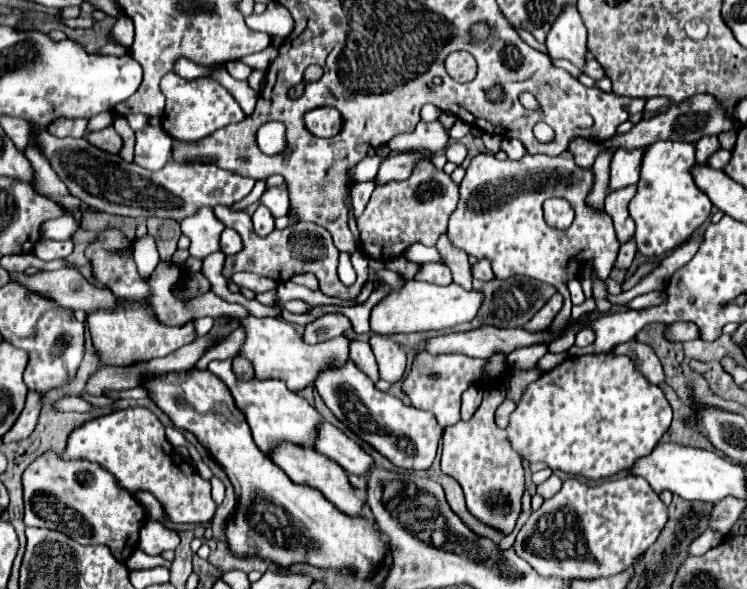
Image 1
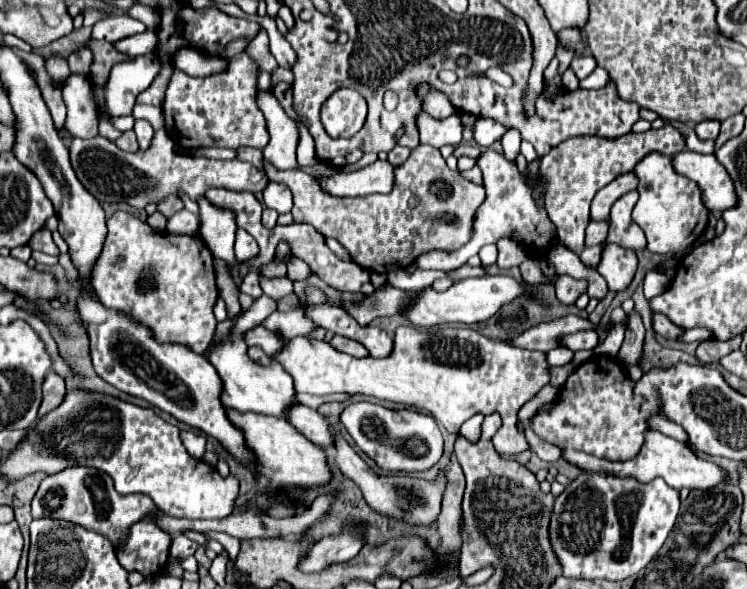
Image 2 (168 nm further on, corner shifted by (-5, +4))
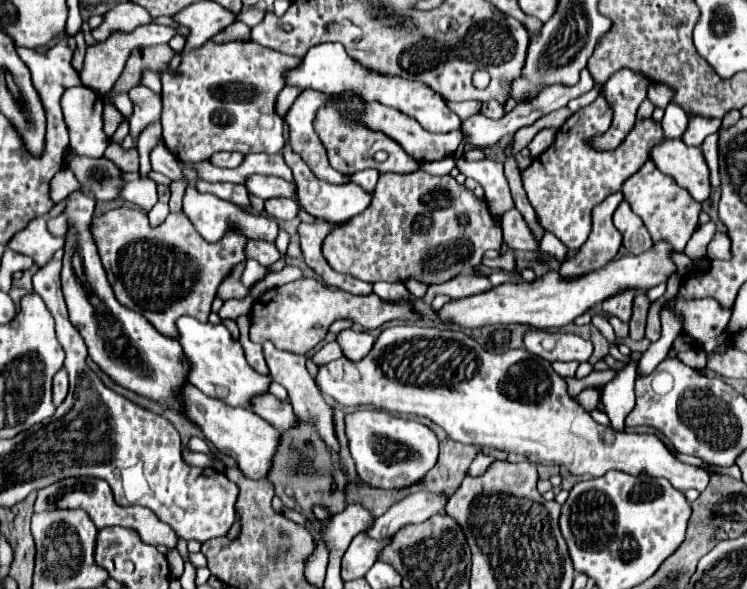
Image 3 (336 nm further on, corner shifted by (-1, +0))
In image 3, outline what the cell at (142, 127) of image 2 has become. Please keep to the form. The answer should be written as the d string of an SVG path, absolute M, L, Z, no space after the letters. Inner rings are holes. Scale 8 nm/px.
M137 85L129 91L129 97L133 101L133 117L129 119L131 123L131 137L137 139L141 135L141 131L159 121L161 117L161 97L157 93L153 93L151 89Z

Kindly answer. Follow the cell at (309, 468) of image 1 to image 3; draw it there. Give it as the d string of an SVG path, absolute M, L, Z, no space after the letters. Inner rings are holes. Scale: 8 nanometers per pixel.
M185 385L183 395L185 395L187 417L205 433L205 437L213 443L213 447L219 453L233 457L237 465L241 465L241 471L251 479L265 479L269 475L273 457L277 453L277 445L281 441L281 433L273 429L273 425L257 417L257 413L253 413L251 409L229 407L221 399L205 397L193 385Z

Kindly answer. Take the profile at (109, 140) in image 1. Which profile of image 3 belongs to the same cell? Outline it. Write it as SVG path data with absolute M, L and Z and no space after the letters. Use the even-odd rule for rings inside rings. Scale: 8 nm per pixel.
M105 105L105 109L103 109L103 129L105 129L107 137L113 137L121 119L123 119L123 115L115 109L115 105Z

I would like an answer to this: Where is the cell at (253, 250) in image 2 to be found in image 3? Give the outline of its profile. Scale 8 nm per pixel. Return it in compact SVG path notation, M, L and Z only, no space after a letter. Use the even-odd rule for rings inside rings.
M247 241L247 245L245 245L245 257L247 259L255 259L261 265L269 267L271 263L275 263L281 257L281 253L269 241Z

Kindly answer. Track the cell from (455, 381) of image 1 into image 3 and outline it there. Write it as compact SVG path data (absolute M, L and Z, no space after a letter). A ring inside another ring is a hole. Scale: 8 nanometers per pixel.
M395 325L395 327L389 327L385 331L393 331L393 339L377 339L377 347L371 351L369 357L365 357L363 361L355 363L355 361L349 361L349 359L337 359L337 361L331 361L329 365L321 365L317 369L317 377L315 377L315 383L317 387L321 389L323 395L329 395L333 397L337 403L345 405L345 407L359 407L359 405L373 405L377 409L387 409L387 411L395 411L395 413L411 413L411 415L419 415L419 417L427 417L431 419L433 423L437 423L439 427L445 429L445 433L449 435L449 439L453 441L461 441L461 443L467 443L467 445L477 445L477 447L491 447L491 449L499 449L499 451L505 451L505 453L517 453L517 455L523 455L527 457L531 463L541 463L541 465L565 465L569 467L569 471L573 475L579 475L579 477L601 477L605 475L607 471L615 469L615 471L625 471L629 475L649 475L649 477L665 477L671 485L675 485L679 491L687 491L687 489L697 489L697 491L703 491L709 483L709 475L705 469L699 469L699 467L691 467L691 465L685 465L681 461L677 461L673 457L673 453L663 445L663 441L657 437L657 435L639 435L639 433L627 433L627 431L615 431L613 427L603 427L599 423L593 421L593 417L581 407L575 403L573 397L569 397L567 393L567 387L565 387L565 381L563 377L559 377L551 363L525 351L525 349L509 349L505 353L491 353L491 351L485 351L475 339L471 339L467 333L463 333L461 329L455 329L455 327L415 327L415 325Z

